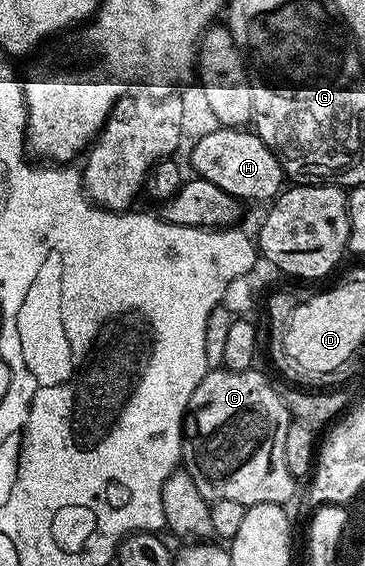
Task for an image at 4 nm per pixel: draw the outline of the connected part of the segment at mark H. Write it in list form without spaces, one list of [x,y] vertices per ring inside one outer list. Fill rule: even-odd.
[[[214,128],[203,134],[191,150],[191,166],[198,177],[217,184],[229,196],[244,203],[270,203],[279,197],[285,186],[283,163],[279,155],[267,147],[265,140],[247,128]]]

